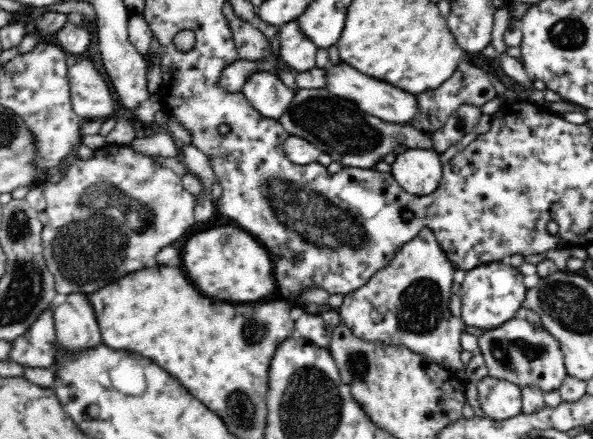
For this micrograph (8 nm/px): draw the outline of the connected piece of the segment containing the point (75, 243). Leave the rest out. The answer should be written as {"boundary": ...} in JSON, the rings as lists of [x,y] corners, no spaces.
{"boundary":[[[105,144],[88,160],[76,158],[74,167],[56,183],[41,182],[47,206],[48,223],[43,225],[42,257],[54,275],[56,292],[60,294],[92,293],[124,274],[156,266],[154,256],[168,244],[182,238],[196,224],[194,206],[197,197],[182,185],[182,179],[172,169],[162,166],[154,157],[142,154],[129,145]]]}

